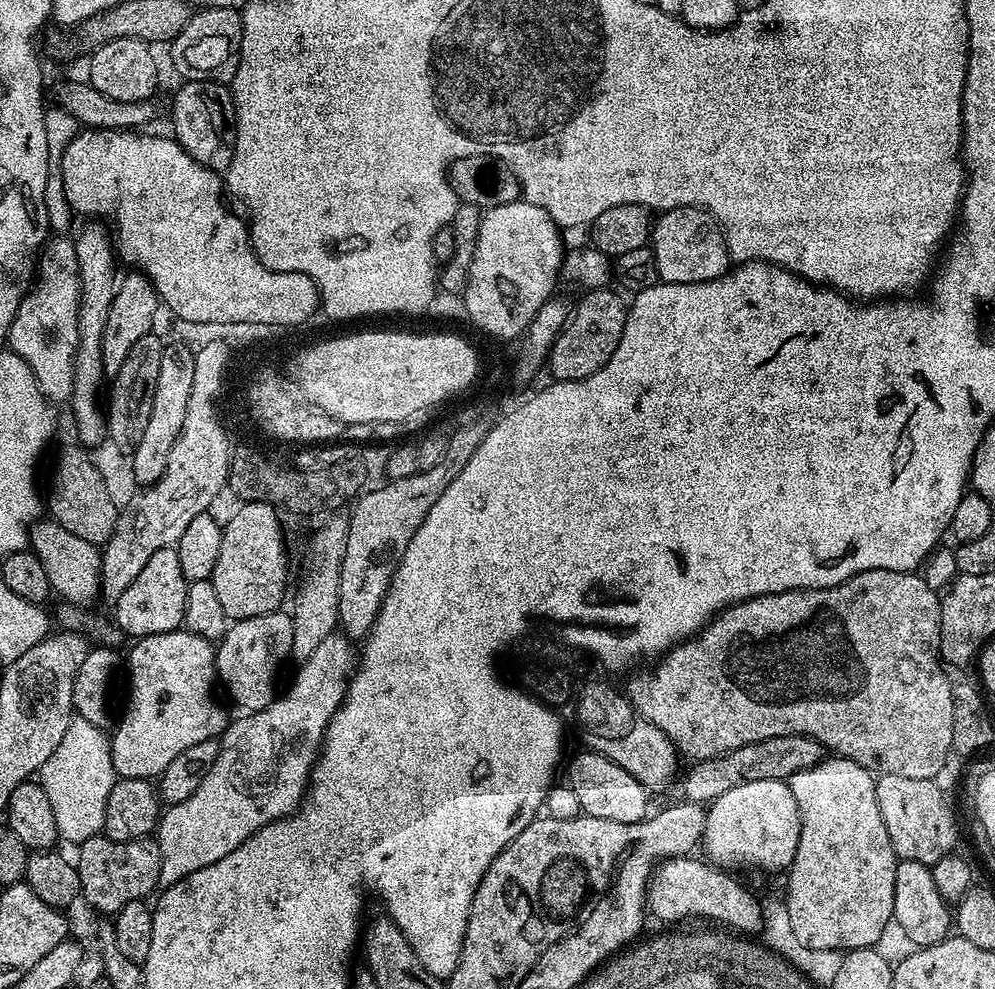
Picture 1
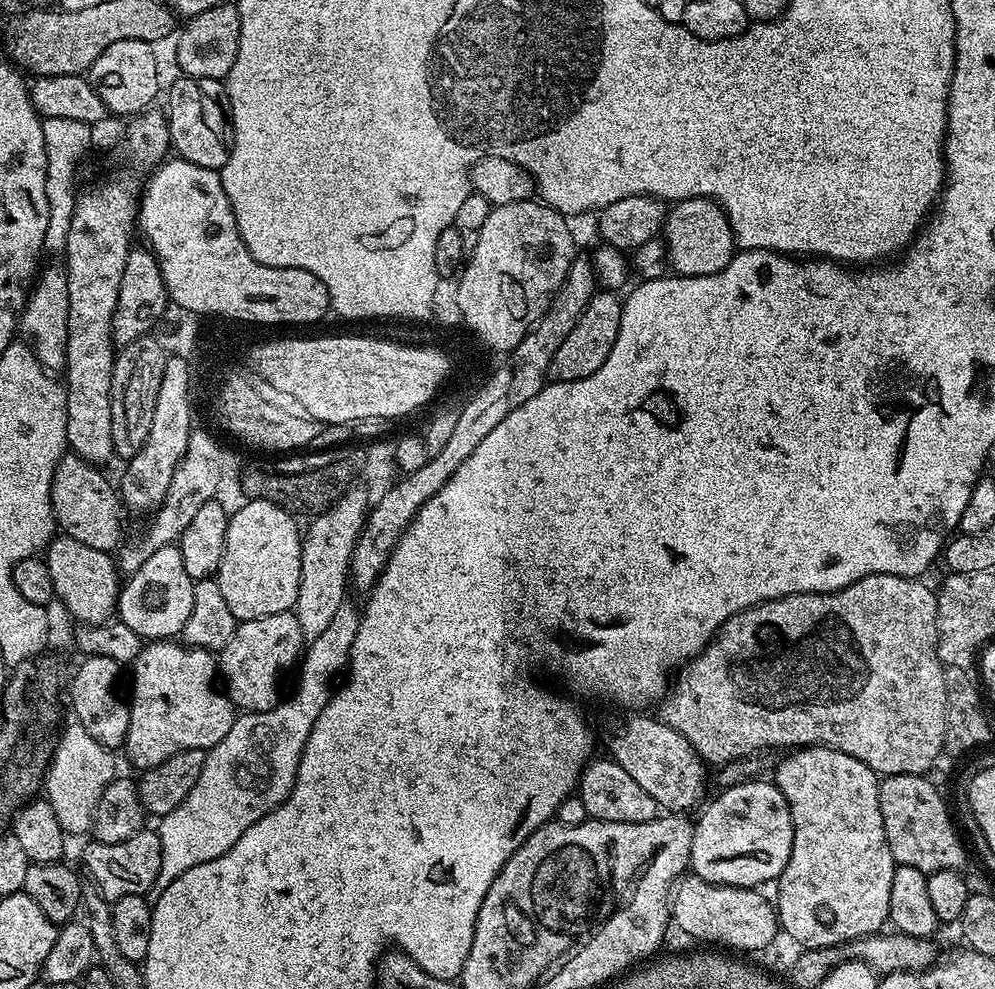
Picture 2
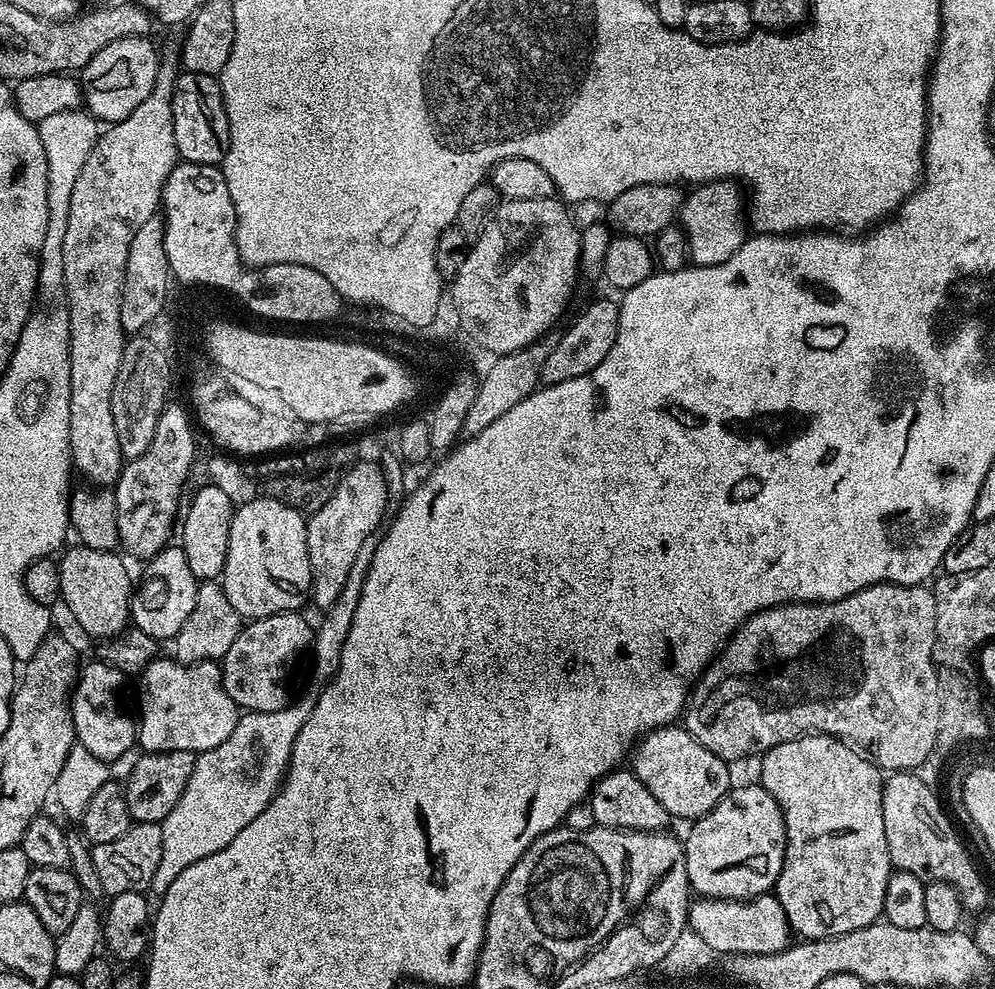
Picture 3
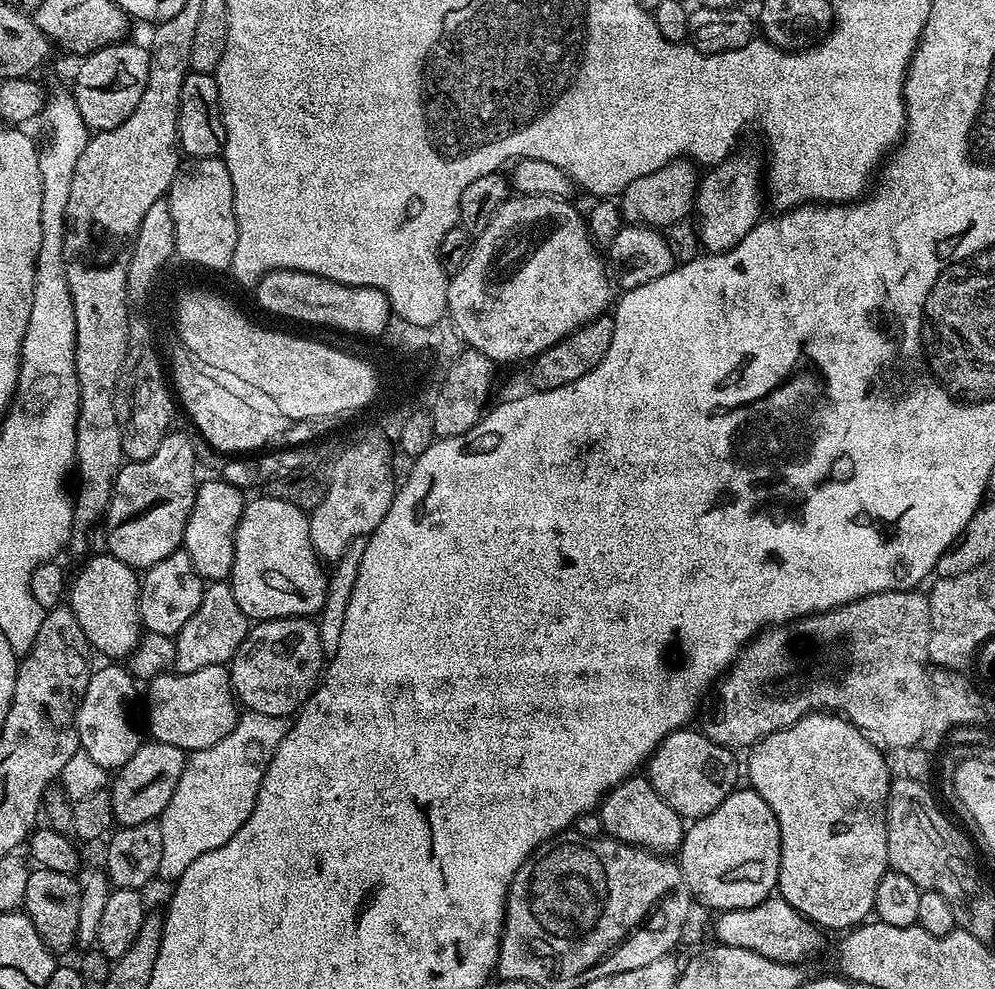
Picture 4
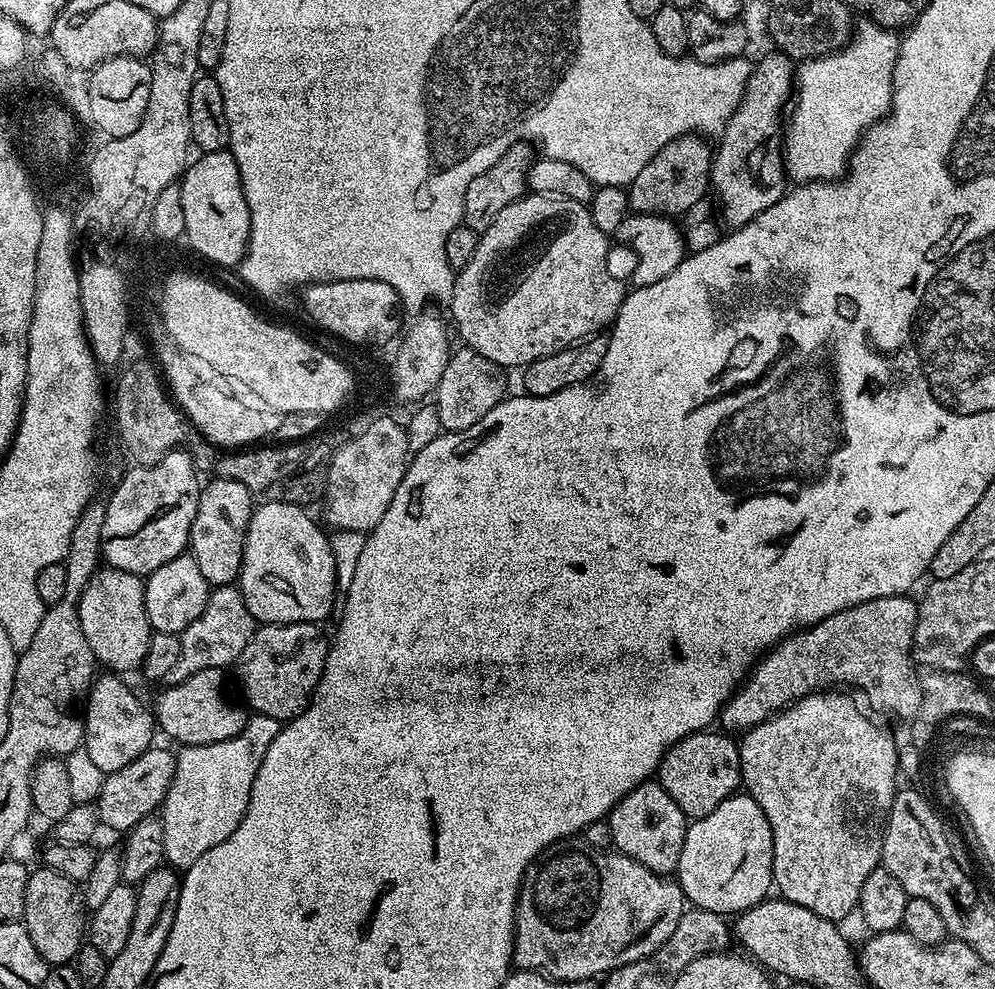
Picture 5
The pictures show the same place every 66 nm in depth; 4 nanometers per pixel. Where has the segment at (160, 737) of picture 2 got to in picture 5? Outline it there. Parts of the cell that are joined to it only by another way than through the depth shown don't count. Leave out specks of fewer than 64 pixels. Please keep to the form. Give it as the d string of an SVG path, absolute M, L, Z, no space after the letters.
M219 668L198 670L181 684L165 687L165 692L156 700L156 708L154 704L154 720L159 731L161 728L180 746L226 742L237 736L244 729L246 712L243 707L235 708L228 701L224 693L224 676L225 673Z

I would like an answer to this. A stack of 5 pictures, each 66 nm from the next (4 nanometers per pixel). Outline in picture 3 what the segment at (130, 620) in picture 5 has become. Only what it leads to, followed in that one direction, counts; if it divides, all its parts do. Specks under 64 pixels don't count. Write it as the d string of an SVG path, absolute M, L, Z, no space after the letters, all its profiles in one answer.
M69 547L58 560L60 600L68 607L69 614L76 619L77 626L86 635L96 636L95 638L115 638L130 624L134 576L128 573L128 568L124 565L125 557L116 556L115 551L75 547Z

